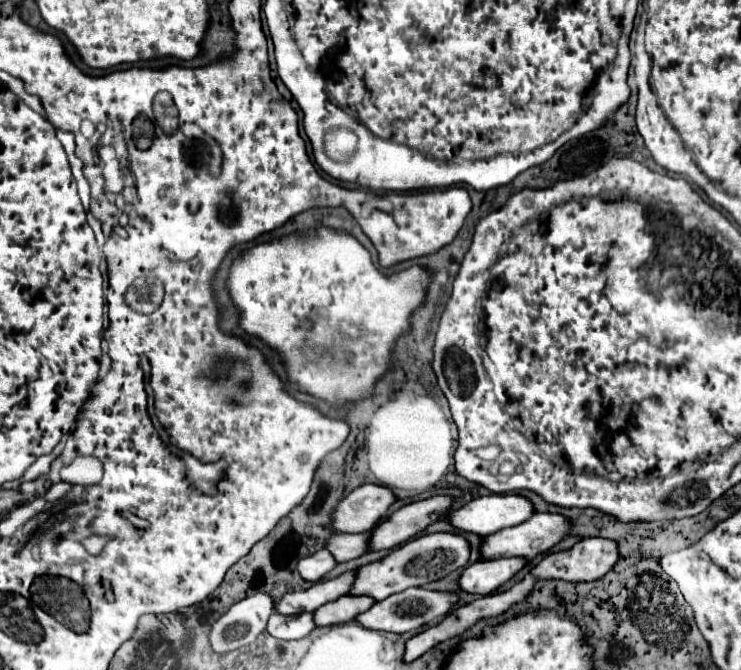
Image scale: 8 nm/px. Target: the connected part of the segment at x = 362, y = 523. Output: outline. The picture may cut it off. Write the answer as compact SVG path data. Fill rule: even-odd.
M360 485L332 513L332 527L338 533L362 533L372 529L396 501L396 495L382 485Z

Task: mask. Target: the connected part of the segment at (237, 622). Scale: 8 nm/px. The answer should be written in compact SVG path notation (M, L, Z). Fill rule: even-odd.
M256 593L238 601L212 625L212 649L216 653L226 653L250 645L260 633L264 633L272 611L274 599L266 593Z

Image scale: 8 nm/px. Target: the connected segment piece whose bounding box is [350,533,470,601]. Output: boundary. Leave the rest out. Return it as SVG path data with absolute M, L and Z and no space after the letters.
M428 533L400 545L384 559L360 567L350 595L370 595L376 601L382 601L408 587L422 587L426 583L438 581L448 573L466 567L468 559L470 559L470 543L460 533Z

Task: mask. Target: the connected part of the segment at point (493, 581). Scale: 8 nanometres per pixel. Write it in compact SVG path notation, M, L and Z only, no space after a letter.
M508 557L508 559L484 559L464 569L460 575L460 589L466 593L478 593L478 595L490 595L500 585L510 581L524 565L528 565L528 559Z

